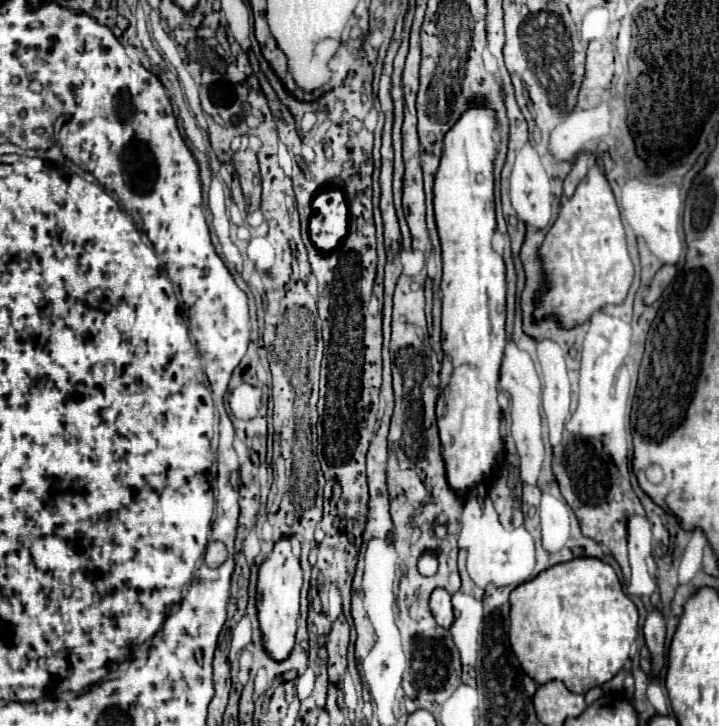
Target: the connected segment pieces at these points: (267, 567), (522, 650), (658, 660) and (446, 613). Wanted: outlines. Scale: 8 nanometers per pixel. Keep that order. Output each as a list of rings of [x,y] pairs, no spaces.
[[[281,539],[271,551],[269,559],[259,569],[257,581],[257,617],[263,635],[263,649],[273,661],[285,661],[295,645],[295,629],[299,617],[299,591],[303,583],[303,571],[299,557],[291,551],[291,539]]]
[[[581,557],[553,565],[511,591],[509,643],[537,685],[559,679],[571,693],[585,695],[623,669],[639,633],[637,619],[637,607],[623,593],[613,567]]]
[[[651,609],[645,625],[643,625],[645,643],[653,655],[653,671],[651,675],[659,675],[663,667],[663,641],[665,641],[665,619],[663,613],[657,609]]]
[[[435,589],[431,593],[431,599],[429,599],[429,607],[431,607],[431,613],[435,617],[435,621],[443,627],[443,629],[449,629],[451,623],[453,623],[453,605],[451,605],[451,595],[445,591],[445,589]]]

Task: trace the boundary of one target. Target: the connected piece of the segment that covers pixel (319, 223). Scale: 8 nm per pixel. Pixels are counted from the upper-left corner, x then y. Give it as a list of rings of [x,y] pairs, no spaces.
[[[331,189],[313,199],[313,213],[309,219],[309,237],[313,245],[327,253],[333,251],[347,235],[347,203],[345,197]]]

